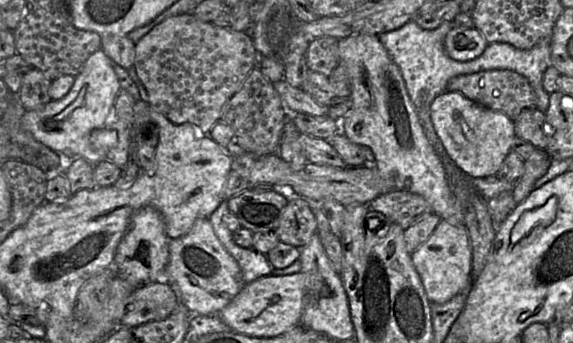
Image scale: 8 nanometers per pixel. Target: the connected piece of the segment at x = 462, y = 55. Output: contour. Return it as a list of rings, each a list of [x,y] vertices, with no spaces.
[[[454,26],[446,35],[444,48],[450,58],[465,62],[479,57],[488,42],[476,28]]]

